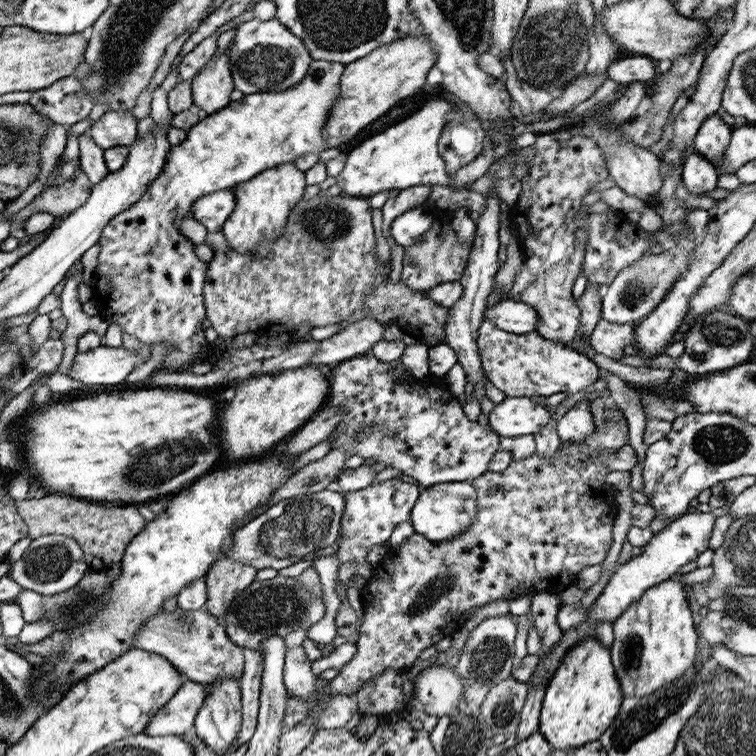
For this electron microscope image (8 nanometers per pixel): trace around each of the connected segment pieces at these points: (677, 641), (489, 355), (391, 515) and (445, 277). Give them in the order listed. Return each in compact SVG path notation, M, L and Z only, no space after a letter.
M668 579L648 587L644 594L637 601L631 602L630 606L613 622L613 641L609 646L610 659L616 669L616 677L620 681L624 698L652 694L675 681L694 665L698 653L698 633L684 585L684 581Z
M483 319L478 328L477 348L481 370L506 397L576 394L594 385L603 375L603 371L590 358L562 342L543 338L539 330L517 335L496 328L490 320Z
M399 479L386 480L379 484L370 484L367 488L357 492L346 493L344 496L344 512L340 520L340 542L337 554L340 566L344 562L354 562L356 564L355 575L363 576L365 579L371 577L371 570L365 566L368 549L374 545L387 543L392 532L398 524L410 519L411 510L420 497L423 488L418 484L408 484Z
M442 209L436 212L436 222L433 222L428 232L418 237L410 246L404 247L403 272L401 280L412 290L429 291L431 288L446 282L460 281L470 258L470 250L474 239L460 243L456 231L450 223L450 210Z

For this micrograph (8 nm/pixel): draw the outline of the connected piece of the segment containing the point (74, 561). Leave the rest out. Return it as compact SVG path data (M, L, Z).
M48 534L46 536L39 536L32 540L27 550L22 554L21 558L11 565L12 572L8 574L14 582L17 582L26 590L34 590L41 595L55 595L63 593L65 590L76 586L86 572L90 569L88 563L85 561L84 551L78 545L76 540L69 536L60 534Z

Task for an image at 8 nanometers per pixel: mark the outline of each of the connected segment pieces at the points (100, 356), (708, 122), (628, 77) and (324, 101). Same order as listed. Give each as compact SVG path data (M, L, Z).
M98 346L85 352L77 352L68 370L68 377L85 385L120 384L129 374L144 364L137 351L129 352L126 348Z
M714 113L700 125L695 136L694 152L706 157L720 175L728 173L722 164L722 155L730 143L733 129L718 113Z
M622 55L622 58L616 59L608 68L608 78L619 82L624 87L633 82L654 81L659 69L657 61L644 55Z
M313 59L312 62L310 62L310 68L308 68L306 76L304 76L302 82L298 82L296 86L292 86L292 88L288 88L288 90L284 90L284 92L247 94L237 101L230 101L228 106L204 116L187 132L186 139L180 145L173 146L170 149L170 157L168 157L162 172L148 185L146 192L140 197L140 200L131 204L124 212L121 212L118 216L108 221L108 224L103 228L99 240L99 244L102 247L98 256L97 266L92 275L92 281L89 284L91 288L89 302L94 302L94 306L96 306L98 312L97 319L101 327L110 322L112 322L112 324L118 324L124 334L133 336L138 339L141 344L146 344L146 346L149 347L154 346L154 344L169 344L170 352L166 354L166 357L159 367L169 372L188 371L192 366L208 361L208 358L205 357L205 352L209 349L210 344L206 340L206 336L204 335L205 329L204 326L202 326L202 320L206 318L204 287L202 286L204 286L204 282L206 282L208 262L202 261L196 255L194 243L174 226L174 218L188 218L188 216L192 216L192 206L194 202L197 202L199 198L206 196L206 194L212 194L218 192L218 190L230 189L232 186L236 186L236 184L242 184L242 182L258 176L260 172L264 172L264 170L268 170L268 168L274 168L274 166L280 166L280 164L292 163L298 156L325 150L326 146L323 138L324 125L326 125L326 119L330 117L332 103L336 101L336 95L340 93L340 79L344 69L345 65L340 64L340 62Z

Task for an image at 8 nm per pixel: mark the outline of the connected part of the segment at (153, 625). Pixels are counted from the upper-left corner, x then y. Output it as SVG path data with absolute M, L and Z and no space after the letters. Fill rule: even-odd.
M178 606L174 611L160 608L139 631L133 648L164 655L194 682L207 685L230 675L240 680L244 674L244 649L227 638L225 626L209 611L189 611Z

